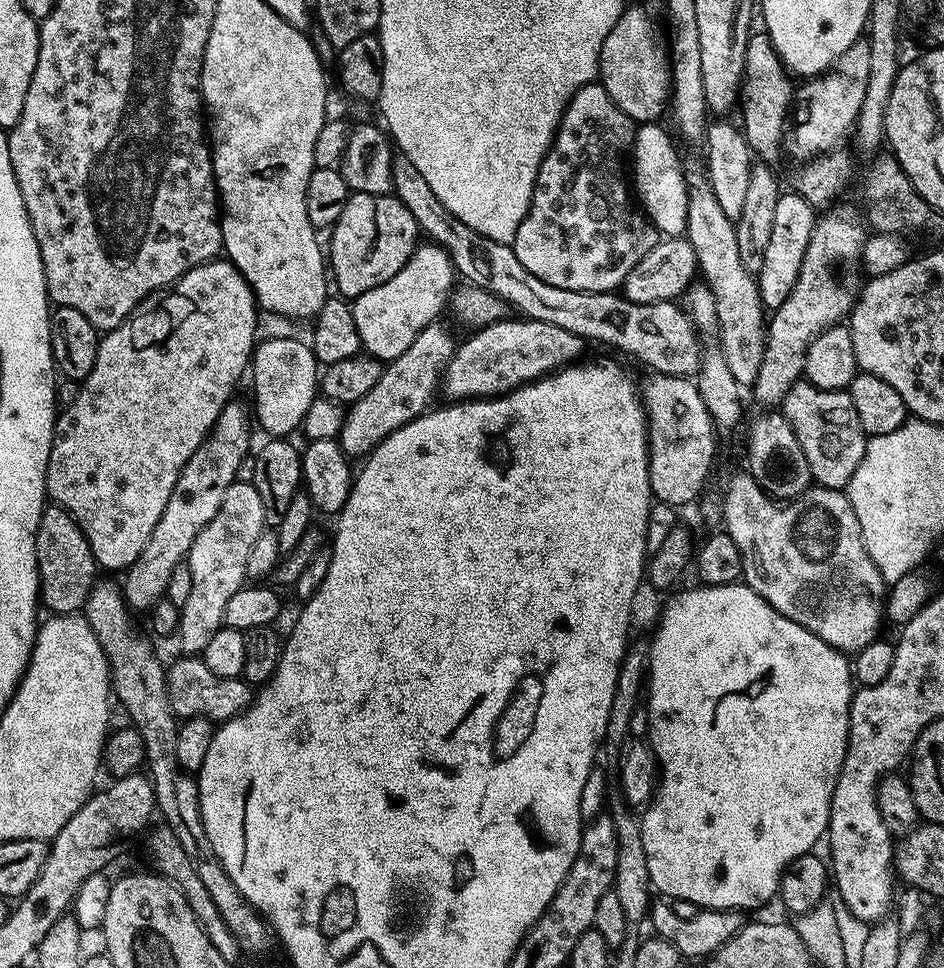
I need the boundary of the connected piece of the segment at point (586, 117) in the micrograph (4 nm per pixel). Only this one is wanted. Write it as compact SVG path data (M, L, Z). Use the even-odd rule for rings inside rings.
M599 82L582 86L573 94L571 102L564 111L564 117L560 120L560 127L556 129L556 137L552 139L550 150L538 170L538 178L534 182L532 201L528 207L526 218L518 226L518 234L511 243L513 250L518 254L518 262L522 262L522 266L526 266L526 270L530 270L530 274L534 274L534 278L542 278L542 282L550 282L550 286L562 286L562 290L611 292L623 285L630 270L634 270L634 266L638 266L638 262L642 262L642 258L646 258L646 254L650 254L650 250L654 250L654 246L662 239L656 227L652 225L652 221L638 207L633 189L630 187L629 177L626 175L626 161L632 150L632 142L636 138L636 130L637 125L613 102L610 94L606 94L606 90Z

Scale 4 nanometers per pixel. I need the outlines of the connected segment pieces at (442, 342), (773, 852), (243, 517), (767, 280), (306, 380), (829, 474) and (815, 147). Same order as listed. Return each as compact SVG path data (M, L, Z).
M440 323L427 324L418 334L418 338L414 338L410 350L387 361L382 378L378 378L374 390L370 390L370 394L366 394L357 404L347 409L338 439L342 450L350 458L367 457L390 434L429 411L433 403L432 395L441 387L444 371L448 369L448 363L458 345L451 330Z
M743 582L734 584L709 584L699 586L700 588L688 588L685 592L677 591L672 601L664 608L664 613L660 616L660 625L656 628L656 637L650 640L648 651L648 665L646 673L646 700L648 696L648 734L647 739L650 741L651 749L655 753L658 772L662 779L658 784L658 791L652 796L650 803L643 809L639 817L641 824L642 845L645 847L646 858L648 859L649 878L651 887L661 892L661 897L669 901L685 900L694 902L702 910L749 910L748 908L760 908L767 900L775 901L780 891L780 876L788 869L788 864L794 858L807 856L813 851L812 848L816 843L825 839L828 831L828 819L830 818L830 802L834 794L834 786L838 774L842 770L844 755L848 749L848 711L852 705L854 695L854 677L852 675L852 666L849 657L841 652L838 648L832 648L822 638L818 638L810 630L798 626L790 618L786 618L781 612L776 612L774 606L765 602L753 588L749 588Z
M237 479L236 483L230 486L230 490L226 490L226 495L222 497L222 506L218 506L218 514L214 514L214 518L210 518L210 522L202 530L202 534L198 534L198 538L194 538L194 546L190 546L188 551L186 563L190 570L190 598L186 598L186 602L179 608L178 637L180 636L181 649L179 651L181 653L203 653L206 642L210 642L210 638L224 624L226 602L230 602L230 597L239 588L245 587L248 576L246 558L250 558L250 549L254 547L254 542L258 542L258 534L262 534L264 531L266 531L264 511L258 490L247 479Z
M795 190L785 191L778 198L778 206L774 209L774 230L770 230L766 259L758 277L765 309L774 310L782 306L790 290L794 290L794 282L798 282L798 270L802 270L802 258L806 258L806 246L810 246L810 234L818 219L817 213L812 212L815 212L813 205Z
M276 336L273 340L261 339L255 345L250 361L250 377L256 387L254 416L272 438L288 438L292 431L304 423L304 416L318 396L318 361L307 343Z
M797 382L786 394L782 411L798 438L798 446L802 446L802 454L806 454L813 481L822 488L847 489L854 470L862 462L866 443L858 410L854 410L847 391L822 390L807 382Z
M866 38L856 40L848 50L839 56L831 68L821 72L819 76L813 76L807 81L804 89L799 89L798 96L804 99L804 121L800 124L797 132L788 136L788 152L790 155L798 156L802 162L807 162L815 157L837 151L844 138L855 129L856 119L862 110L862 98L866 98L866 85L870 82L870 46Z

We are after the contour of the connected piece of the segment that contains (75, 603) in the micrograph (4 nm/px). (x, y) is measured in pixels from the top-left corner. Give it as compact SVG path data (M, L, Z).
M59 506L45 507L38 522L34 550L36 573L40 576L39 603L43 607L45 604L50 610L49 613L58 616L79 613L84 607L89 588L97 579L98 565L82 530L66 509Z

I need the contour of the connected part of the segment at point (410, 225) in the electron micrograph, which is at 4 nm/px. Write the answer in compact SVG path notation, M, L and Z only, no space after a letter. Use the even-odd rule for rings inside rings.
M352 192L342 214L332 225L330 235L332 241L326 244L326 260L330 265L331 283L341 297L355 298L366 294L366 290L374 290L374 286L382 286L382 282L390 282L390 278L394 278L394 274L398 274L398 270L402 270L402 266L406 266L406 262L412 257L412 251L418 247L422 233L414 222L414 214L410 214L410 210L406 210L406 206L402 206L395 195Z

